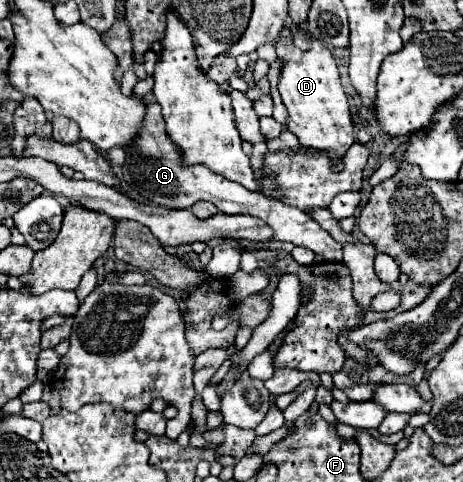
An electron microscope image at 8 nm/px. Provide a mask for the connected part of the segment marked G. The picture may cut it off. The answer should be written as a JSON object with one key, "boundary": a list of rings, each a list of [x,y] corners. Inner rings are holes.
{"boundary":[[[143,97],[147,103],[147,115],[143,129],[139,131],[139,137],[131,147],[125,149],[125,165],[123,165],[123,179],[131,187],[133,193],[141,195],[145,201],[169,209],[189,209],[197,201],[213,201],[219,211],[229,215],[253,215],[259,217],[273,229],[273,239],[285,243],[291,241],[293,245],[309,247],[315,255],[323,257],[325,261],[343,261],[341,245],[319,227],[317,221],[313,221],[307,213],[303,213],[297,207],[289,207],[277,199],[269,199],[261,193],[249,191],[243,185],[237,185],[233,181],[227,181],[225,177],[219,177],[217,173],[209,171],[205,165],[185,165],[181,151],[177,145],[173,145],[171,137],[165,133],[165,121],[161,117],[161,107],[153,97]]]}

